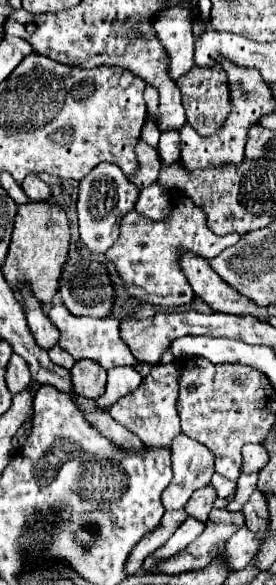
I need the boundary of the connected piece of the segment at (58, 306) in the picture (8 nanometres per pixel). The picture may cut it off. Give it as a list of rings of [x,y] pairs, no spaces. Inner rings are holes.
[[[54,303],[50,307],[50,319],[52,323],[60,329],[60,341],[58,345],[68,351],[76,361],[78,359],[92,359],[96,363],[100,363],[104,369],[112,369],[118,365],[134,365],[140,371],[150,371],[152,367],[146,363],[140,363],[128,349],[128,345],[120,339],[118,333],[118,325],[120,321],[114,317],[106,317],[106,319],[96,319],[96,317],[76,317],[70,311],[66,311],[66,307],[62,303]]]

